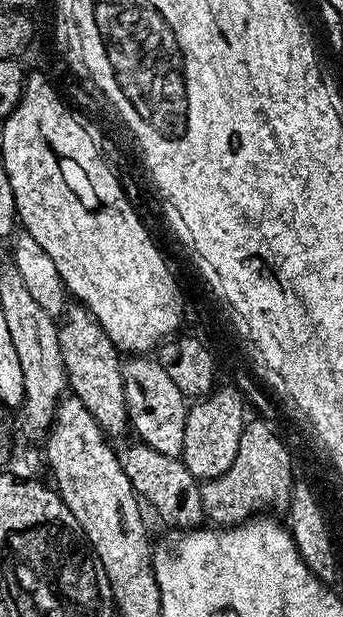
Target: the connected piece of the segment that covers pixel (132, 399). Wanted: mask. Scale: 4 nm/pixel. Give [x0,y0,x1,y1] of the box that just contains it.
[121,355,189,463]

